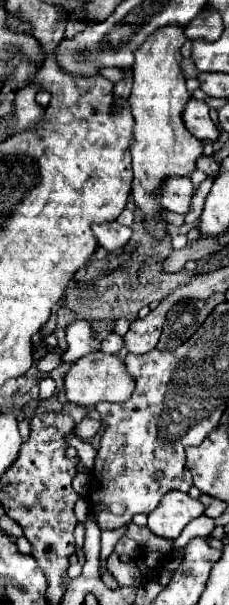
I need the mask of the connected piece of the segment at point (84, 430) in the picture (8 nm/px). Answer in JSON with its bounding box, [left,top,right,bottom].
[75,417,101,441]

